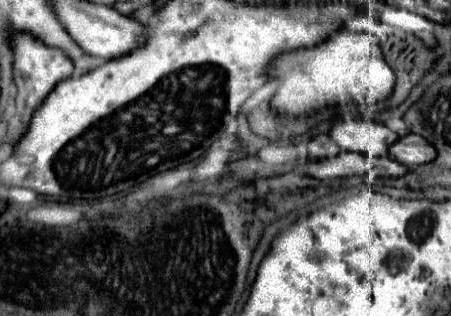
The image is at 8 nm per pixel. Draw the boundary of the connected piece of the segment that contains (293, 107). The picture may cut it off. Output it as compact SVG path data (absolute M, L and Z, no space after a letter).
M345 28L335 32L333 38L319 46L301 48L279 56L273 62L269 76L279 76L283 80L271 98L271 106L287 116L303 116L321 108L323 104L375 104L377 100L387 98L395 86L395 76L383 60L381 48L373 36L365 32L349 32Z

